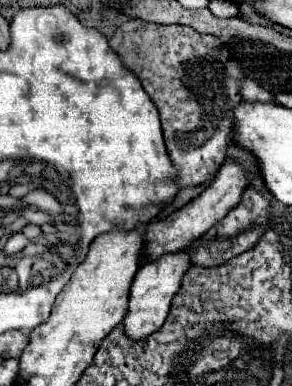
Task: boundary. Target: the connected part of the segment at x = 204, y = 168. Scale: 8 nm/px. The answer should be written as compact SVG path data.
M140 18L124 22L110 38L110 46L120 54L124 64L132 68L132 72L140 78L144 90L160 112L166 150L172 160L172 166L176 168L176 186L188 188L210 182L218 166L226 160L226 148L232 140L234 130L232 114L242 100L240 82L246 78L228 46L222 44L220 38L200 34L190 26L162 26L144 22Z

